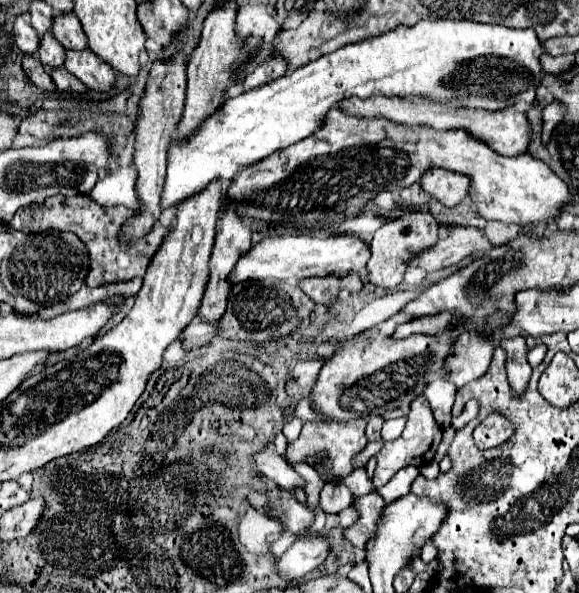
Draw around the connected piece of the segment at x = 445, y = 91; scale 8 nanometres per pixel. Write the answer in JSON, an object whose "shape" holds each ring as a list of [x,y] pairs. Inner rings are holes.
{"shape":[[[421,20],[417,22],[415,26],[397,26],[395,30],[391,32],[385,32],[381,36],[373,36],[373,38],[367,38],[367,40],[361,40],[361,42],[355,42],[355,44],[345,44],[341,46],[339,50],[331,52],[331,54],[325,54],[321,56],[319,60],[315,62],[309,62],[305,66],[299,66],[297,70],[273,80],[273,82],[267,82],[265,86],[257,86],[257,90],[247,90],[235,98],[229,98],[227,102],[223,102],[223,106],[213,114],[209,116],[201,128],[185,142],[185,144],[179,144],[175,142],[171,148],[169,148],[169,158],[167,158],[167,178],[165,178],[165,190],[163,190],[163,196],[161,196],[161,206],[167,208],[167,206],[175,206],[179,204],[181,200],[189,198],[191,194],[203,190],[211,180],[215,178],[223,178],[223,180],[231,180],[243,166],[247,164],[253,164],[257,160],[263,160],[265,156],[277,152],[277,150],[283,150],[307,136],[311,136],[317,128],[321,128],[325,124],[325,118],[327,118],[327,112],[339,104],[341,100],[345,98],[351,98],[351,96],[357,96],[357,98],[371,98],[371,96],[387,96],[387,98],[409,98],[409,96],[415,96],[415,98],[423,98],[423,100],[433,100],[433,102],[443,102],[443,104],[451,104],[455,108],[483,108],[483,110],[503,110],[503,108],[509,108],[513,106],[515,102],[533,102],[535,100],[535,90],[537,90],[537,84],[543,76],[543,70],[539,66],[539,56],[541,56],[543,48],[541,48],[541,42],[535,38],[533,30],[515,30],[515,28],[507,28],[507,26],[497,26],[497,24],[483,24],[483,22],[473,22],[473,20]]]}

